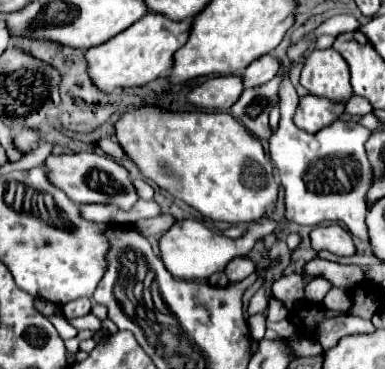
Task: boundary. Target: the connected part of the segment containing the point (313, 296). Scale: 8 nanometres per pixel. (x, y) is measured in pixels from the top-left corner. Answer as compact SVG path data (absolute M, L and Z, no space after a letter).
M321 277L311 279L311 281L307 283L307 287L305 287L307 301L313 303L313 305L319 305L319 303L323 301L323 297L325 297L325 293L327 293L329 289L331 289L331 285L329 285L325 279L321 279Z

